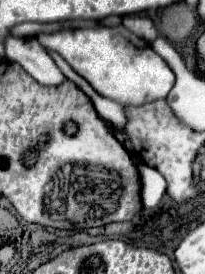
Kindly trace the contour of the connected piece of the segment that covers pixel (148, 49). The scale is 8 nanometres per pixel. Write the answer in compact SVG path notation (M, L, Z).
M96 26L96 28L76 28L62 30L54 34L38 34L36 40L50 50L56 50L94 90L122 106L142 106L152 100L166 98L174 86L174 72L158 56L152 46L120 26Z

